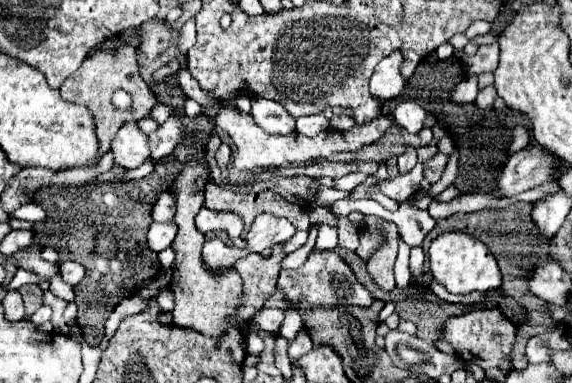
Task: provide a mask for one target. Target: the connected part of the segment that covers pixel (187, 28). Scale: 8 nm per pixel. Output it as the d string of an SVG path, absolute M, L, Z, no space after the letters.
M194 17L190 18L185 26L182 27L181 35L179 36L177 49L181 55L185 55L196 42L196 30Z

